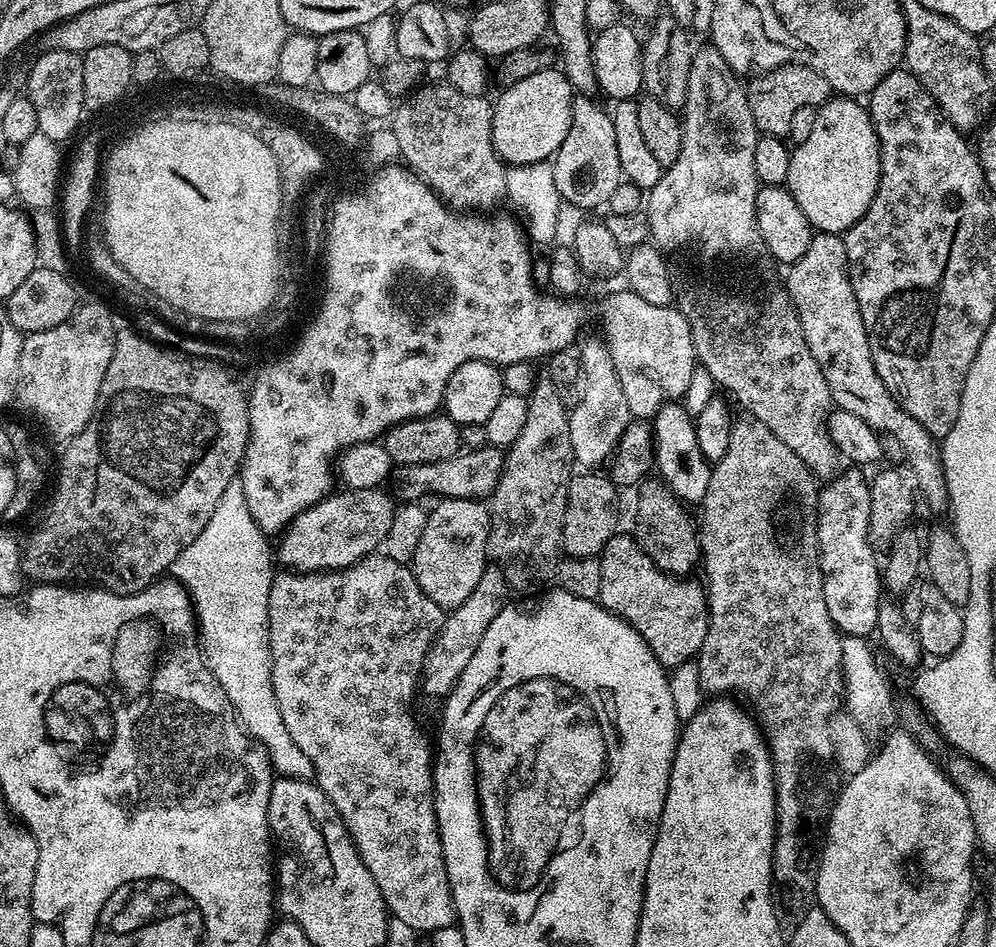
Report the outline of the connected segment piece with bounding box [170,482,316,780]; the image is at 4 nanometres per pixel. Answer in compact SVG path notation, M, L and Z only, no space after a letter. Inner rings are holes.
M234 482L222 490L222 498L218 498L218 506L214 506L214 514L210 522L178 554L170 569L171 579L177 580L188 591L192 600L192 611L196 614L198 629L198 643L202 653L202 663L212 672L212 677L220 683L232 711L243 731L255 743L261 744L268 751L268 761L272 764L272 771L277 777L289 776L295 780L312 780L316 771L298 750L294 738L286 732L286 725L282 722L282 713L278 710L278 698L274 698L274 682L272 681L272 659L270 658L270 630L268 629L268 607L270 606L270 586L274 569L274 548L268 545L269 537L250 518L250 506L246 506L246 494L242 494L242 486Z

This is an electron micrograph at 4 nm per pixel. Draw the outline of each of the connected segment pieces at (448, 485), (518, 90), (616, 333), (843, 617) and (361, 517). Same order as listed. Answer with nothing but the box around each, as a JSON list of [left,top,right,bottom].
[[390,446,505,502],[492,66,574,165],[602,290,698,421],[818,470,882,638],[278,487,398,573]]

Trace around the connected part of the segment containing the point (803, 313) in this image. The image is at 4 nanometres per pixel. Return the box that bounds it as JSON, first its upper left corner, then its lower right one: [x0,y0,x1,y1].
[787,232,950,513]

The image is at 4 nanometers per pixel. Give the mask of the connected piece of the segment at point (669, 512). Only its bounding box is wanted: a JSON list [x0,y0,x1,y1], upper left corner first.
[634,478,701,578]

